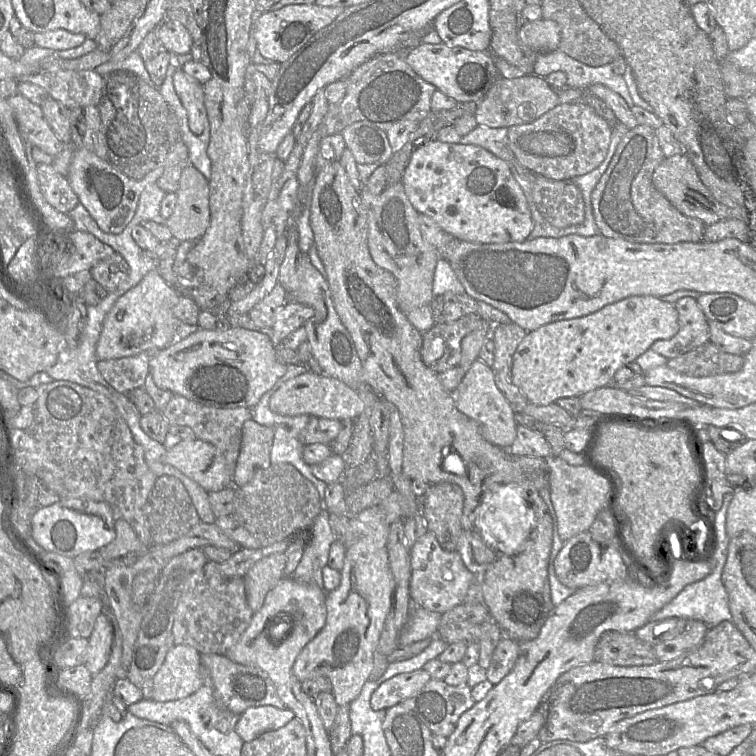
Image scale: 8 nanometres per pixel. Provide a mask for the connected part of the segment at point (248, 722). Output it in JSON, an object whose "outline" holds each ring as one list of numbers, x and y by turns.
{"outline":[[271,705,247,708,236,723,235,731,244,742,252,741,264,732,285,726,295,716,288,708]]}

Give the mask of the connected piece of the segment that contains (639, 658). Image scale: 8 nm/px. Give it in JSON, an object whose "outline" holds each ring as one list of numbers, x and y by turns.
{"outline":[[605,631,601,634,595,647,594,661,616,666,652,665,659,661,653,646,640,640,634,633]]}

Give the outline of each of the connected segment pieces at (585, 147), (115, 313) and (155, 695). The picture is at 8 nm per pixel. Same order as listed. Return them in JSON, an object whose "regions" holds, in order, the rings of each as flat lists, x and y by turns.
{"regions":[[[584,102,559,104,537,120,508,128,510,149,531,172,554,180,572,179,597,168,605,159,612,126]],[[157,269,147,273,136,286,117,299,106,315,96,345,97,360,119,359,142,352,158,352,173,343,177,339,176,330,182,324,173,313,180,296,161,277]],[[174,645,153,677,151,700,173,701,196,692,203,684,200,657,201,653,191,646]]]}

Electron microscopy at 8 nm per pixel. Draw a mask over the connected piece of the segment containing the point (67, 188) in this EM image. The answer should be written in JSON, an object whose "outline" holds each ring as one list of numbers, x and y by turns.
{"outline":[[37,164,37,176,44,198,59,212,68,214,80,202,67,177,59,174,52,164]]}

